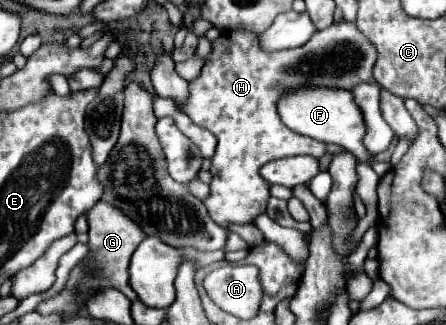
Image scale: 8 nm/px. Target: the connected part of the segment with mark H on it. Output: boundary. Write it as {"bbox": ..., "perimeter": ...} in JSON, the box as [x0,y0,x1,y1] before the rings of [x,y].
{"bbox":[178,21,376,229],"perimeter":[[[352,21],[332,23],[316,31],[308,43],[282,51],[264,51],[260,37],[246,29],[224,31],[220,39],[212,41],[212,51],[200,75],[188,83],[188,97],[184,103],[178,103],[178,111],[218,137],[210,169],[210,197],[204,201],[216,225],[226,229],[230,223],[252,223],[256,215],[266,211],[270,185],[260,175],[260,167],[268,159],[292,155],[320,159],[326,153],[326,143],[298,135],[280,121],[280,95],[290,89],[314,85],[350,91],[360,83],[372,81],[376,59],[374,45]]]}

